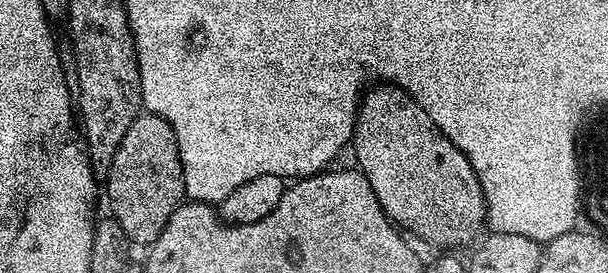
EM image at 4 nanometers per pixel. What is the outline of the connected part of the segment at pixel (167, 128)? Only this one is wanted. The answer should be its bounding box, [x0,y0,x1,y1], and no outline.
[107,112,187,246]

